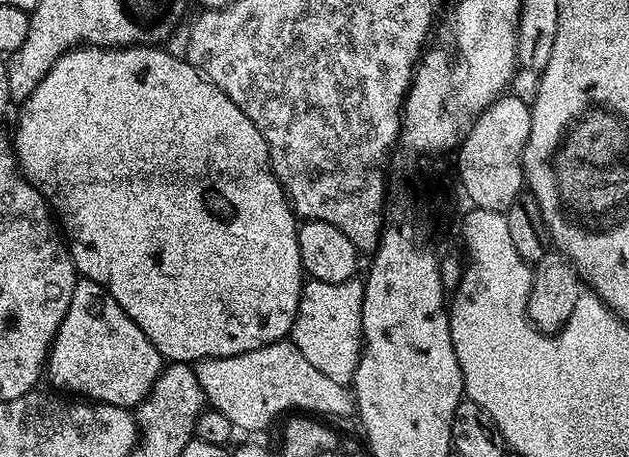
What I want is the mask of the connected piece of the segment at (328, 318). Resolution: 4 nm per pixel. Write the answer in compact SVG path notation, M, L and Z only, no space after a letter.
M354 279L343 283L323 283L306 280L301 287L297 317L293 321L291 340L293 345L327 379L348 386L353 380L357 364L361 362L363 338L361 316L363 315L364 280Z

